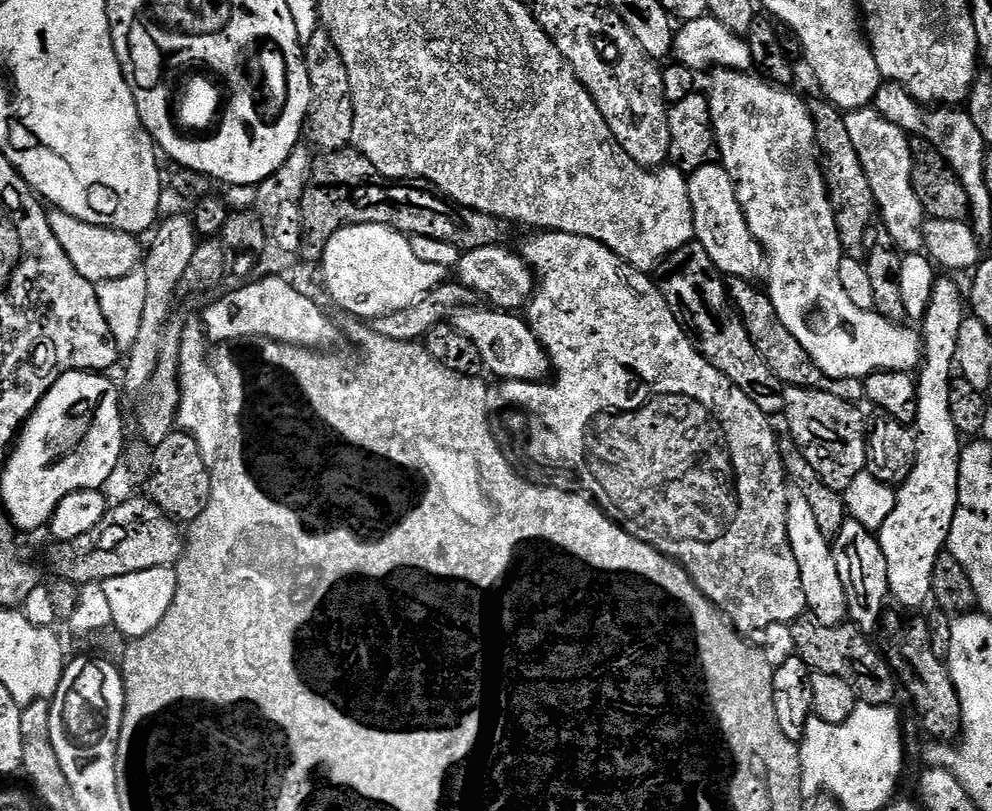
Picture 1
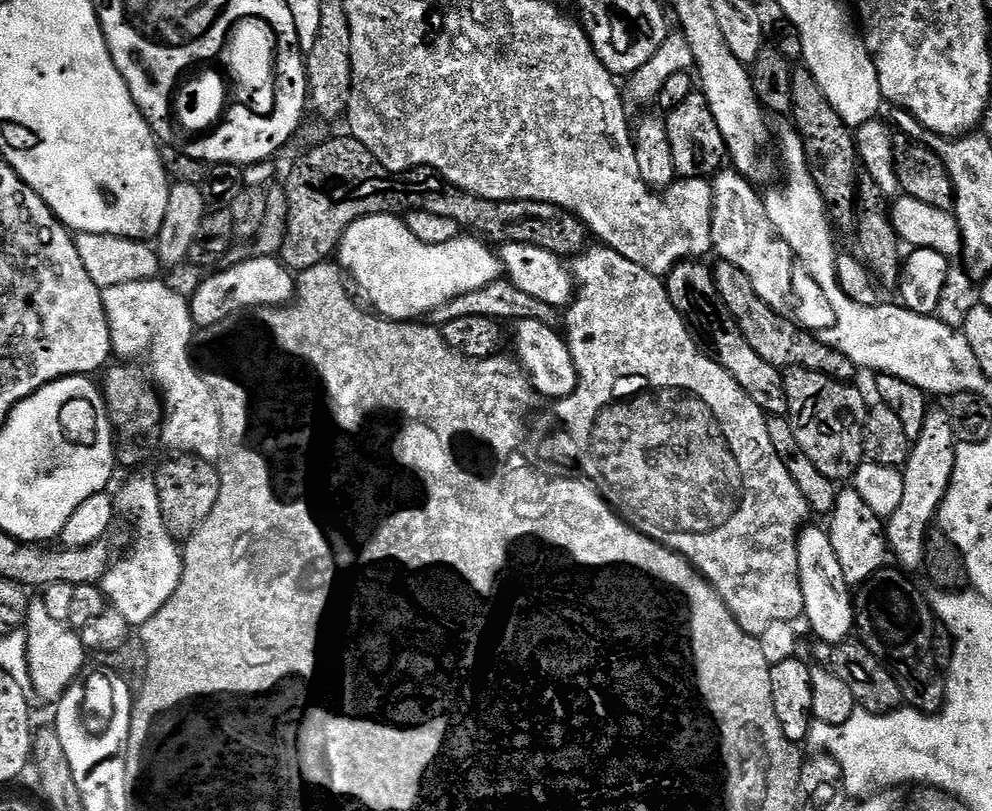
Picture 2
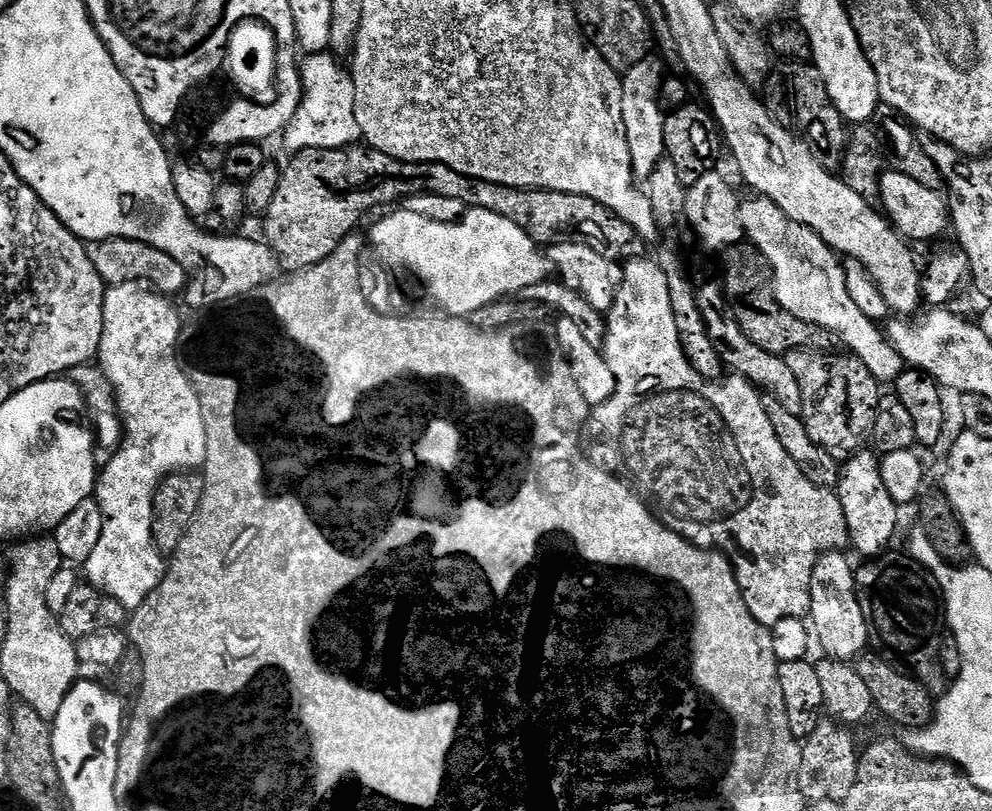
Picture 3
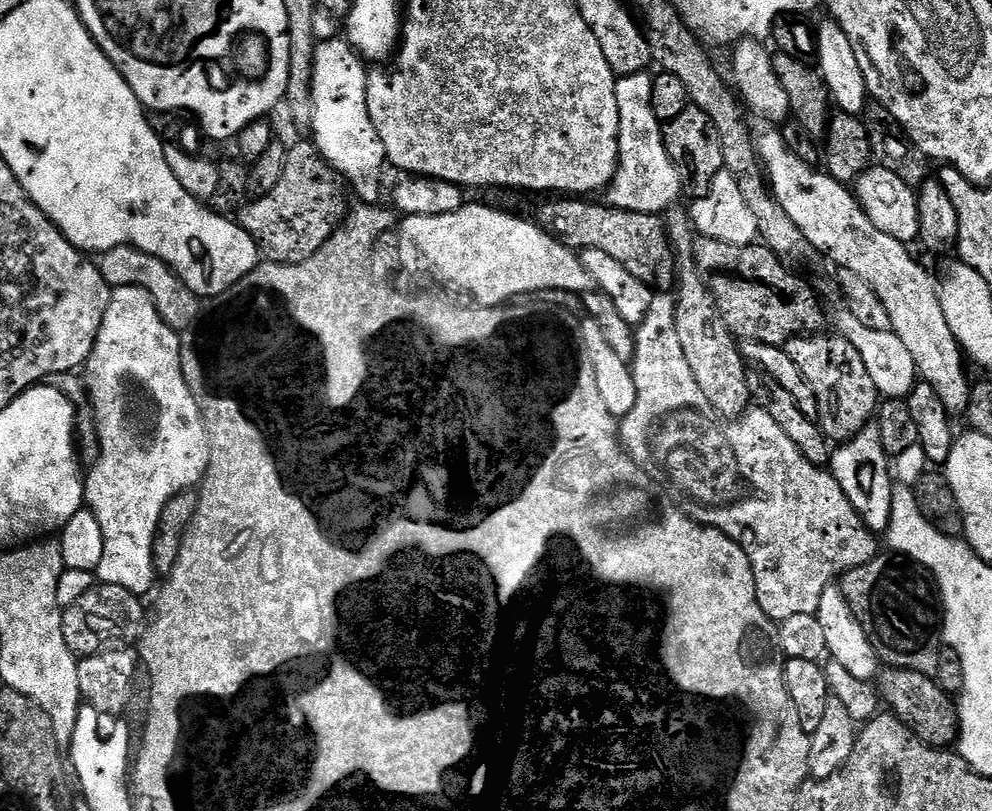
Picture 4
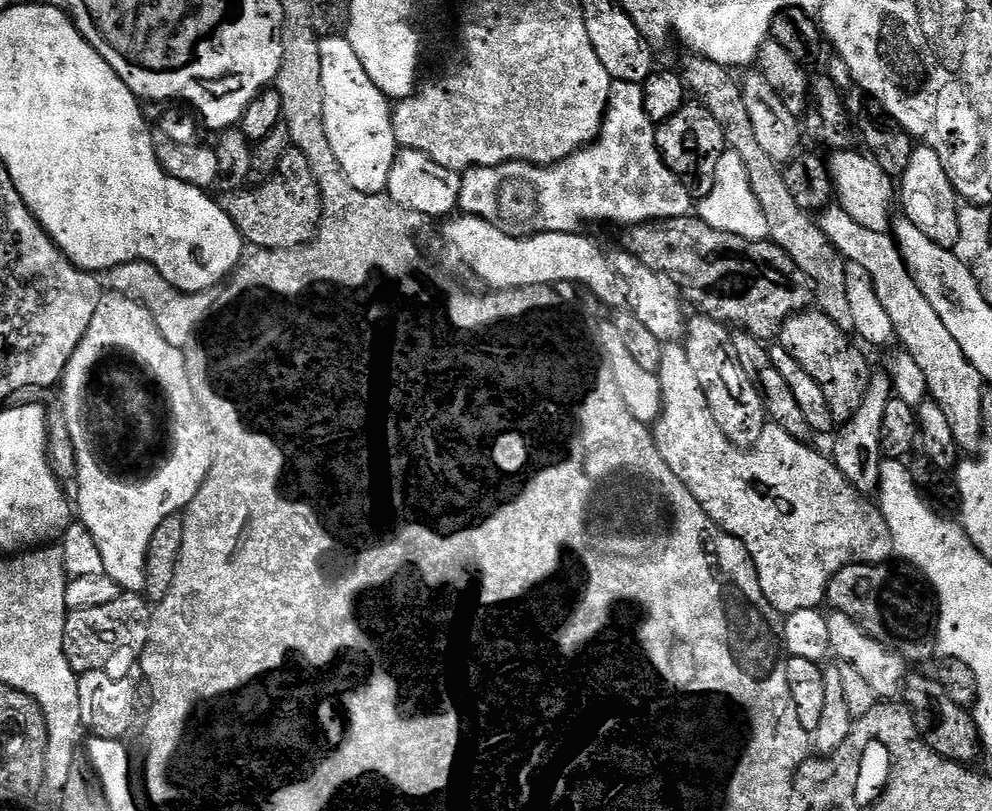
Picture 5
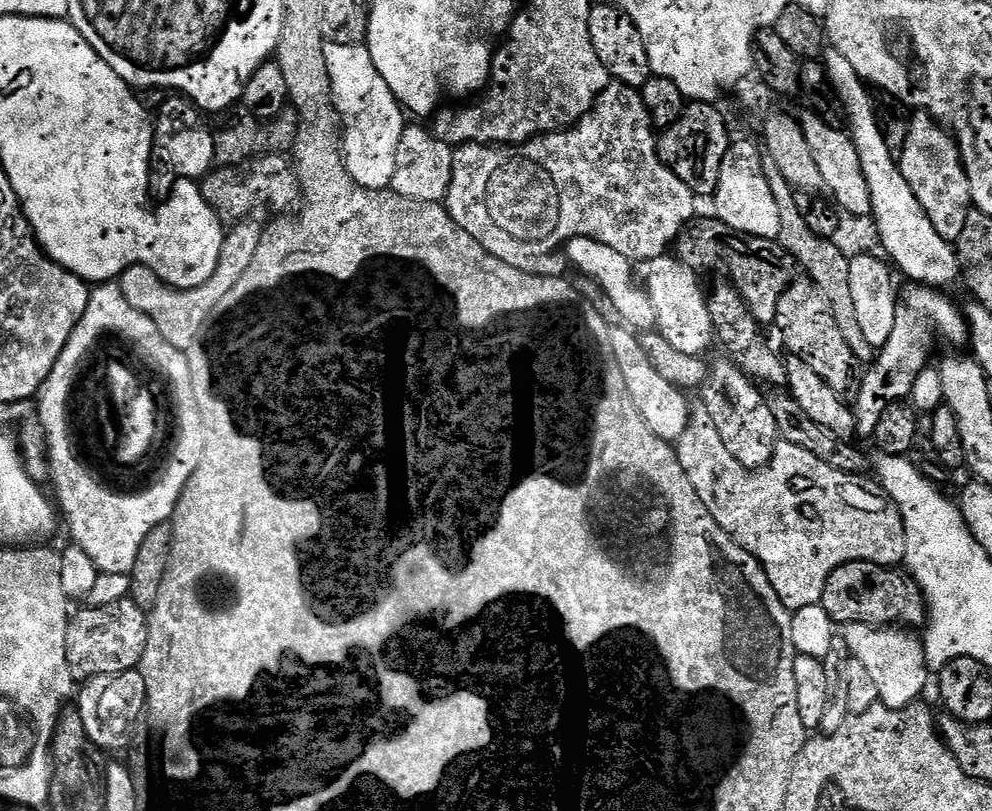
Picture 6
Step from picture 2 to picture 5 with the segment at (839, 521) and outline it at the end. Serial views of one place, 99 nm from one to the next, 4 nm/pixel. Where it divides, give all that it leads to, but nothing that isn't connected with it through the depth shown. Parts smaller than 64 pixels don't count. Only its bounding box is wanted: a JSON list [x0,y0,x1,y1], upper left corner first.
[831,375,893,494]

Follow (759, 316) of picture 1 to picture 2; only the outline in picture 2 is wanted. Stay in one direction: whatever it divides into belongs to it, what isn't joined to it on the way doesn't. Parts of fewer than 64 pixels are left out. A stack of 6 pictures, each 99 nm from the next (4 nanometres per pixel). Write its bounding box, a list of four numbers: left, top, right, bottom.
[740,310,858,382]

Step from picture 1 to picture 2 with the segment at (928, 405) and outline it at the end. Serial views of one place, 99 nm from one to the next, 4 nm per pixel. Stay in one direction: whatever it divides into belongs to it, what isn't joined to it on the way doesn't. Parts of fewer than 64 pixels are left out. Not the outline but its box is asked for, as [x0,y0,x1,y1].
[886,407,957,569]

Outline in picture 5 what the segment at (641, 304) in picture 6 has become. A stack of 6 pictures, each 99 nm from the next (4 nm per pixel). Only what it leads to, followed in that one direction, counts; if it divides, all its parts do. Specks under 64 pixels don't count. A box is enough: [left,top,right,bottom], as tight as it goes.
[444,214,621,304]

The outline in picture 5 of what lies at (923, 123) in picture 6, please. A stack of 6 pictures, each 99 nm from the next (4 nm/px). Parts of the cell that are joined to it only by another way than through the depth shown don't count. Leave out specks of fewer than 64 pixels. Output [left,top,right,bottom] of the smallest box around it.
[898,147,962,249]

